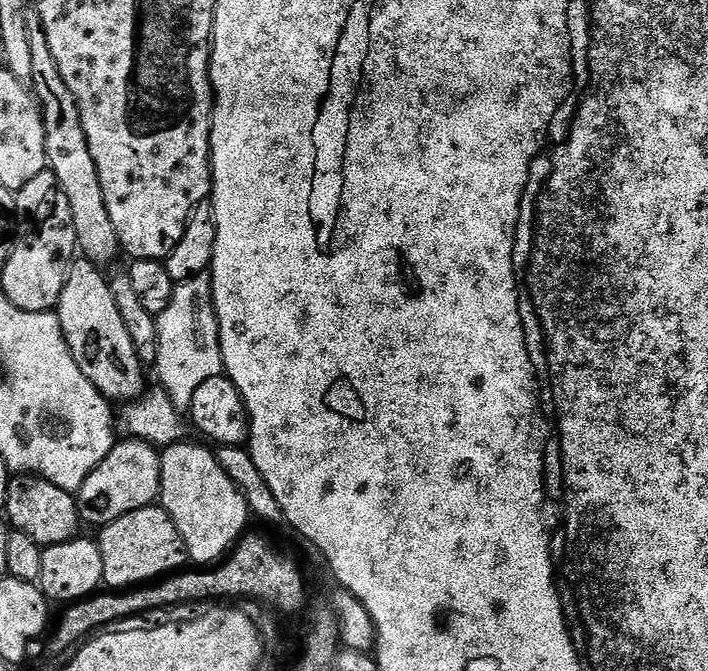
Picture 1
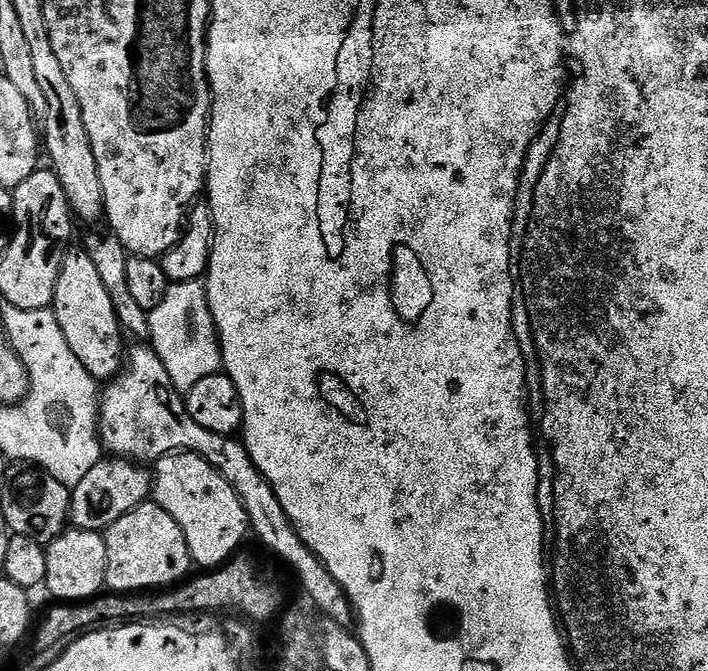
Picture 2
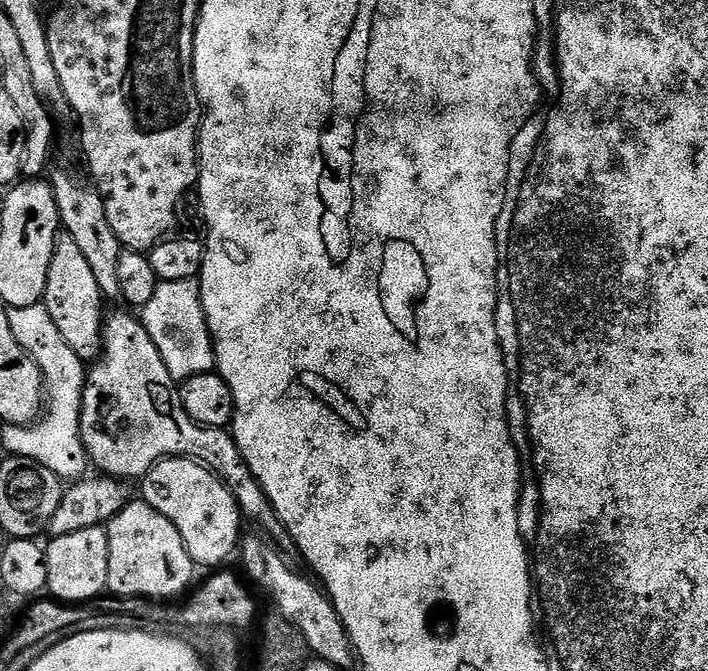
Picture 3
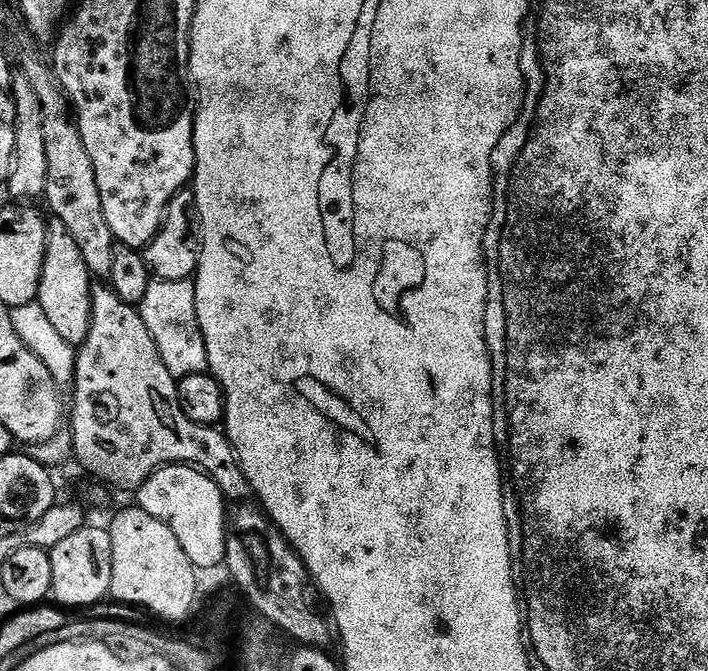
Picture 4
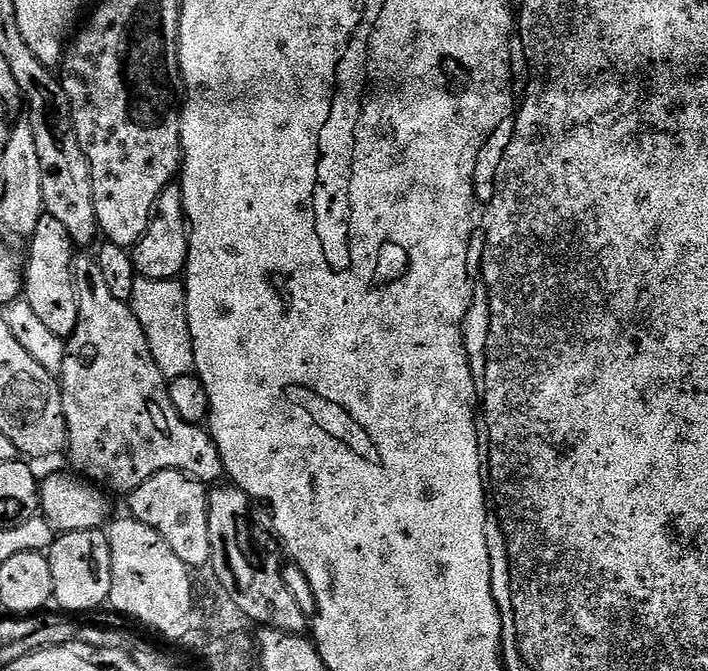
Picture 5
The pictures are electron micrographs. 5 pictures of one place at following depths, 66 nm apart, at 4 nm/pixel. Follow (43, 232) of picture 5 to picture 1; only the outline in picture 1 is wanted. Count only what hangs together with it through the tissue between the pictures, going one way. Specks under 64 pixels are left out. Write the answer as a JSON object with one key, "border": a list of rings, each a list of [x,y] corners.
{"border":[[[77,259],[68,271],[66,286],[62,286],[54,311],[60,319],[66,346],[70,346],[70,354],[74,354],[74,362],[78,362],[82,374],[94,382],[109,402],[131,402],[140,399],[146,391],[146,364],[140,359],[138,350],[134,350],[126,322],[122,322],[122,310],[118,310],[118,302],[114,302],[109,277],[100,272],[103,271],[89,260]]]}

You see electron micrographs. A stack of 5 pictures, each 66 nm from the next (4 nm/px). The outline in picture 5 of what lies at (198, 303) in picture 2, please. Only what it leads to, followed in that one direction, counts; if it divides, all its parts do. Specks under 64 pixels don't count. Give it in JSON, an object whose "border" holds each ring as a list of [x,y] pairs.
{"border":[[[138,278],[134,282],[134,294],[131,298],[132,312],[138,318],[150,346],[150,354],[168,380],[189,375],[195,369],[194,342],[190,334],[190,322],[186,310],[184,285],[175,280],[145,280]]]}

